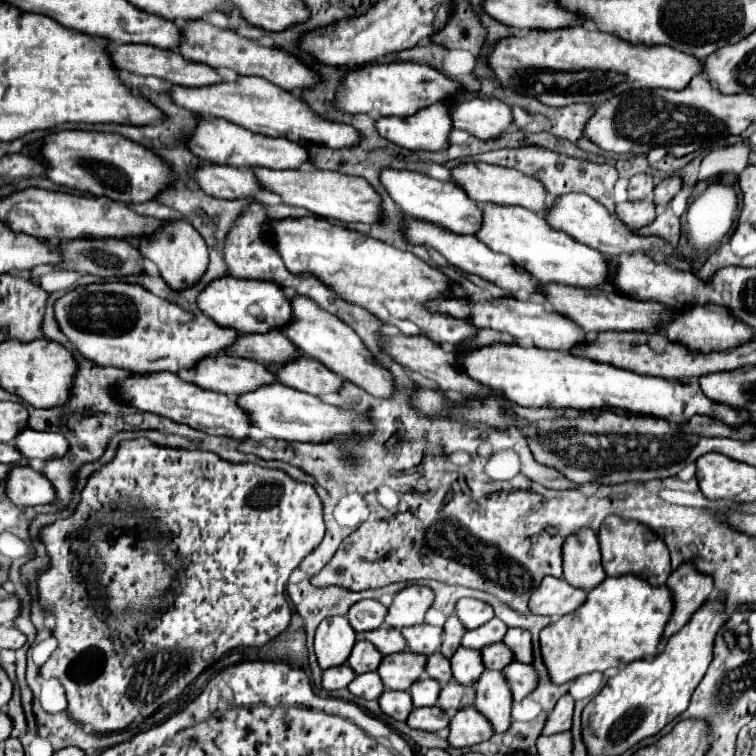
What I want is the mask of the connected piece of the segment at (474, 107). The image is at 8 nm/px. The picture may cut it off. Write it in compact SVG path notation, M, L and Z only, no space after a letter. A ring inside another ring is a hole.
M457 91L451 105L451 121L457 129L465 129L479 139L499 137L513 123L511 109L493 97L483 97L475 91ZM461 107L461 109L457 109Z

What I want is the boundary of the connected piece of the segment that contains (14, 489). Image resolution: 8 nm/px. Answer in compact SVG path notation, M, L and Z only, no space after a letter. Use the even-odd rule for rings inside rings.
M13 465L5 479L7 497L19 505L45 505L55 499L55 489L43 477L43 473L33 471L29 465Z

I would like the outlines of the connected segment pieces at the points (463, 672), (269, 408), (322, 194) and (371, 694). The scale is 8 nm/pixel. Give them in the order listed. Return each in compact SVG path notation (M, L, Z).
M459 647L455 651L455 655L451 657L451 669L453 669L453 679L461 685L473 685L485 671L479 651L467 647Z
M273 381L269 385L261 385L259 389L251 393L243 393L237 399L237 405L251 417L251 423L259 427L267 437L275 439L287 439L287 441L329 441L337 433L351 433L361 431L369 433L373 429L373 421L365 415L355 413L353 409L341 409L335 405L327 405L319 401L315 395L301 393L297 389L291 389L279 381Z
M251 167L253 175L259 177L263 189L277 193L285 205L303 207L323 219L339 219L343 223L375 223L381 213L381 199L375 189L361 177L343 175L325 169L283 169L271 171L263 167Z
M373 671L373 673L363 673L363 675L357 675L351 685L347 687L355 697L363 697L363 699L377 699L379 693L383 693L383 683L379 679L379 675Z

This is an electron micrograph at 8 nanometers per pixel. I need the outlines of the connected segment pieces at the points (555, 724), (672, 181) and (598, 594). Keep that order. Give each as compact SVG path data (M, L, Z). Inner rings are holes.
M563 695L557 701L555 709L549 713L547 723L543 727L543 735L569 731L571 729L571 717L573 717L573 705L575 705L575 701L571 699L571 695Z
M667 177L667 179L663 179L663 181L655 187L655 191L653 191L653 203L655 203L657 207L667 205L667 203L671 201L671 197L673 197L679 189L681 189L681 179L679 179L679 177Z
M607 577L601 585L597 585L591 593L587 593L585 603L569 615L549 623L541 635L541 657L549 671L551 683L561 685L577 679L579 675L587 675L593 671L605 673L607 669L617 669L637 659L645 659L647 655L655 655L659 651L659 637L665 629L665 623L671 615L673 603L671 593L665 589L651 589L651 585L643 585L639 577Z

